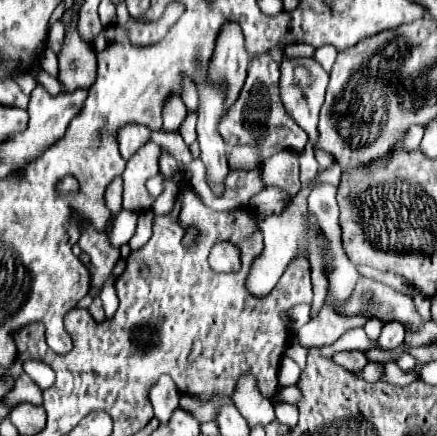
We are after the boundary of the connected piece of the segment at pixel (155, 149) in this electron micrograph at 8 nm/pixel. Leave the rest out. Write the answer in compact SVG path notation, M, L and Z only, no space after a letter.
M152 140L146 142L126 164L122 174L124 178L124 208L130 212L148 212L152 210L154 198L146 190L146 180L158 174L158 156L160 146Z

